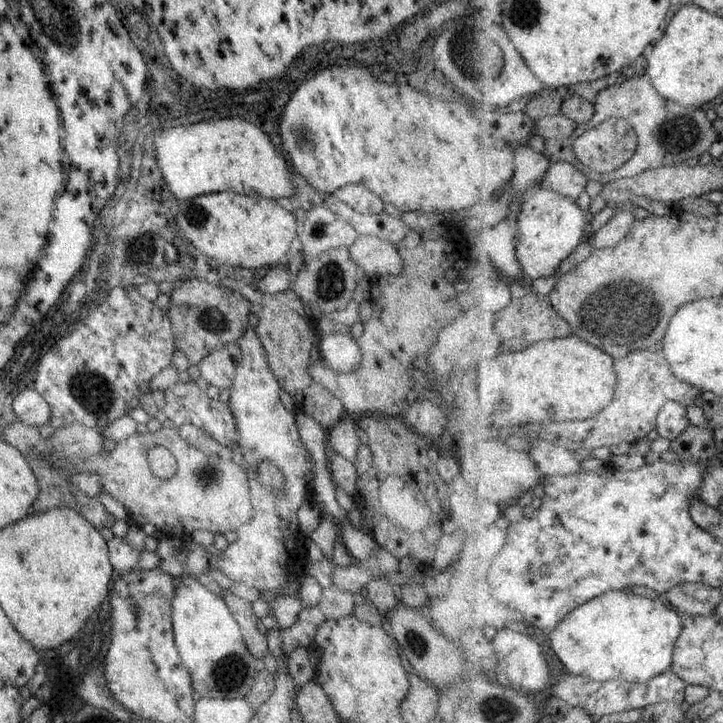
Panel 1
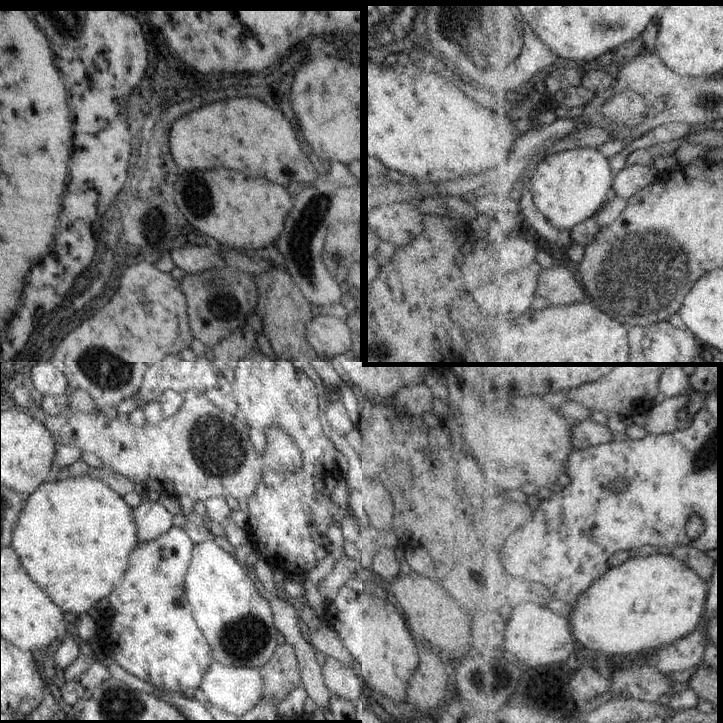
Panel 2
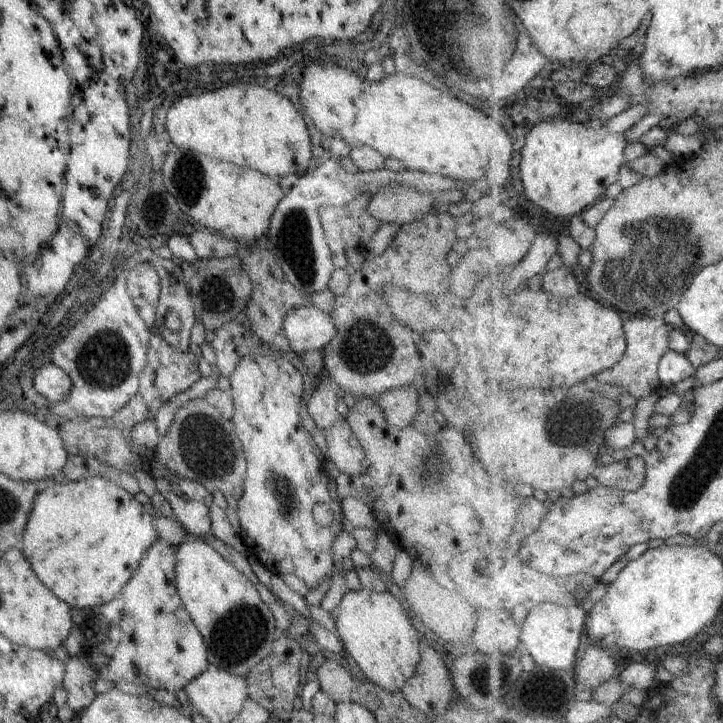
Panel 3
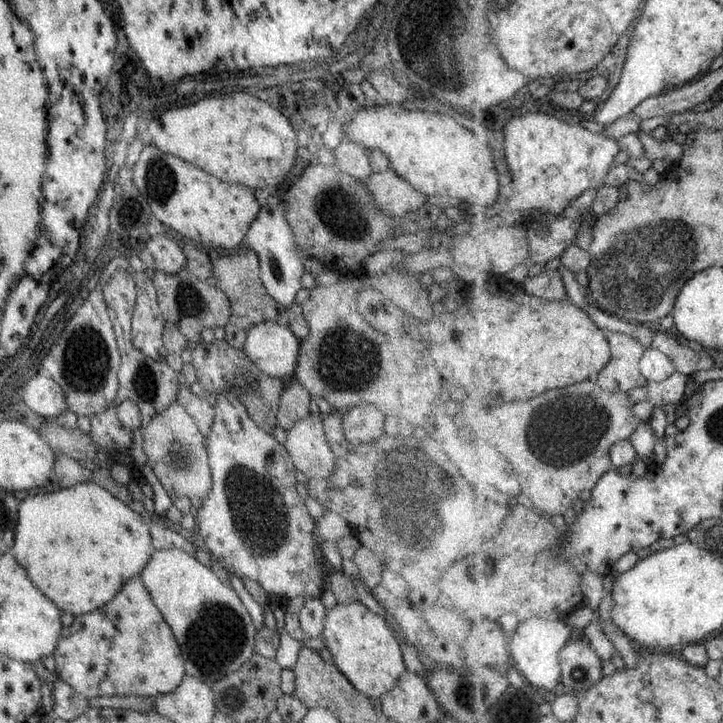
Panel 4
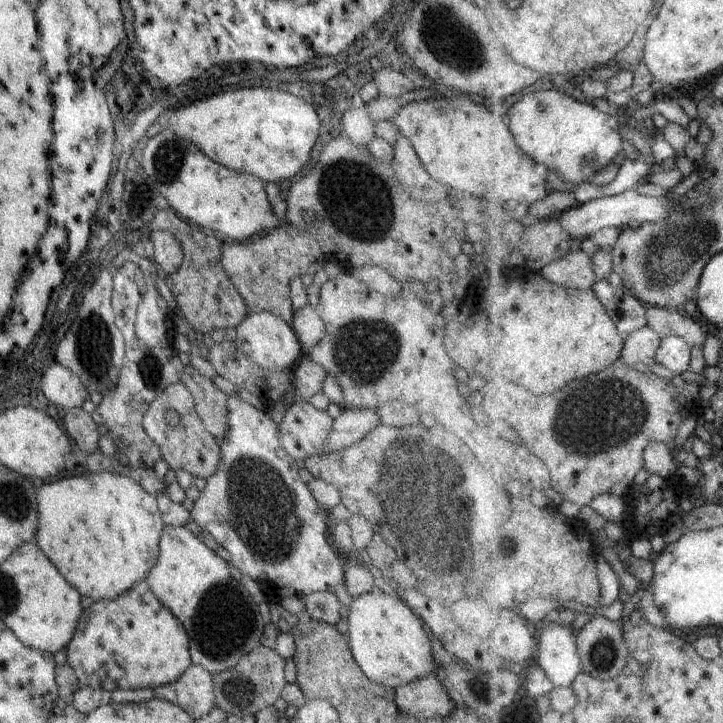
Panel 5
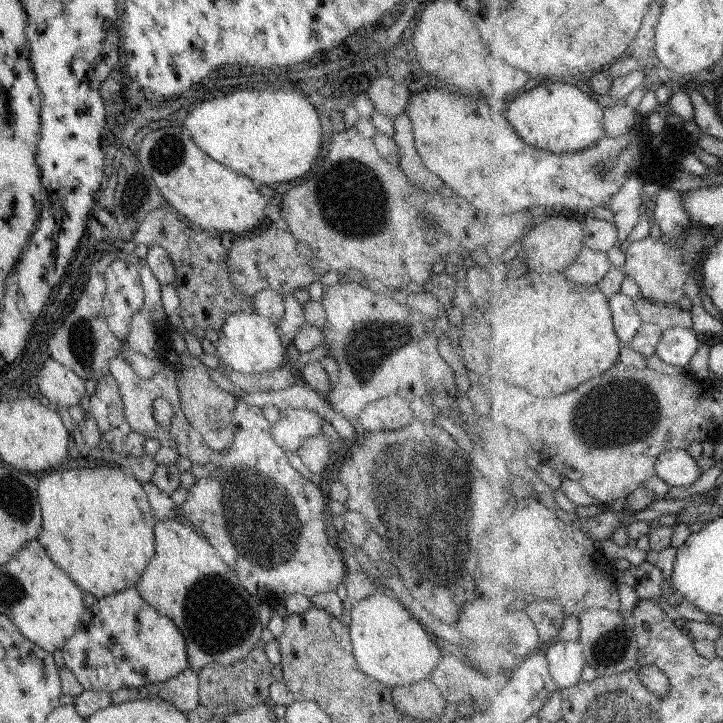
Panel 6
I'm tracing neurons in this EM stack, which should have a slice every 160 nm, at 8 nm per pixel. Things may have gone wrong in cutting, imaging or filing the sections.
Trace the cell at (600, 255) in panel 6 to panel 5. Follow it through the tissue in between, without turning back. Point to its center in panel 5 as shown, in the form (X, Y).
(576, 270)

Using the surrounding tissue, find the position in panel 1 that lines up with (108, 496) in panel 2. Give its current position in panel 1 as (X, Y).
(91, 526)

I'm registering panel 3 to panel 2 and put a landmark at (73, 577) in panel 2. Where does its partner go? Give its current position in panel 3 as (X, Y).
(73, 581)

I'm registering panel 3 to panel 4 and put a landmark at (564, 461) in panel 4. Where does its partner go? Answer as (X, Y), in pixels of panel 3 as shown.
(580, 452)

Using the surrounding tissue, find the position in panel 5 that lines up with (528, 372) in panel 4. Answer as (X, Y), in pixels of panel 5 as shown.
(544, 363)

